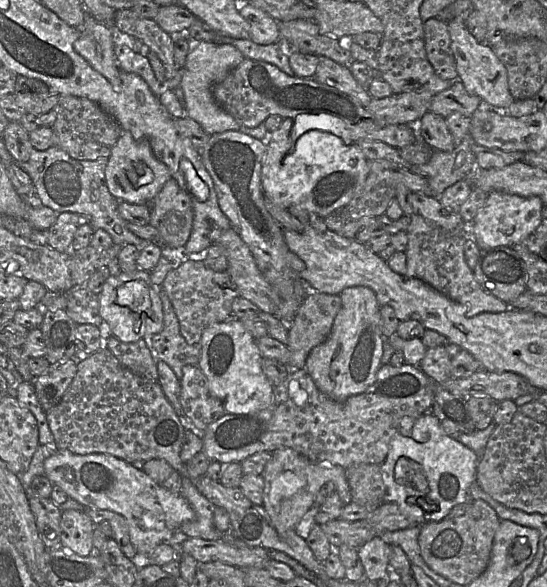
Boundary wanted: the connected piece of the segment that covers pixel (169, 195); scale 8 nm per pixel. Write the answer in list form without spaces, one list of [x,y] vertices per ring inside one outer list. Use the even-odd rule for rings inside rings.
[[[171,178],[149,207],[150,224],[158,230],[162,247],[173,251],[184,248],[192,232],[194,216],[187,193]]]

